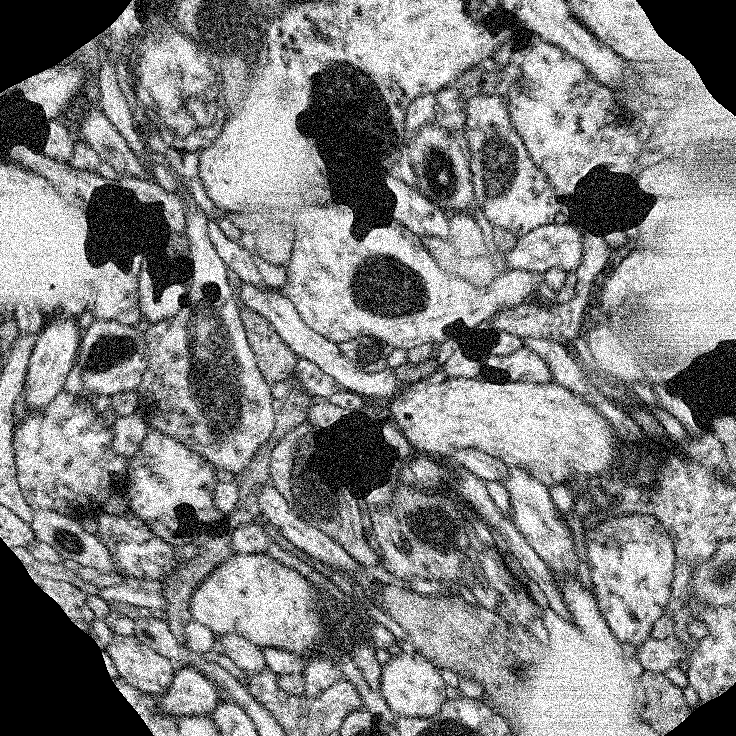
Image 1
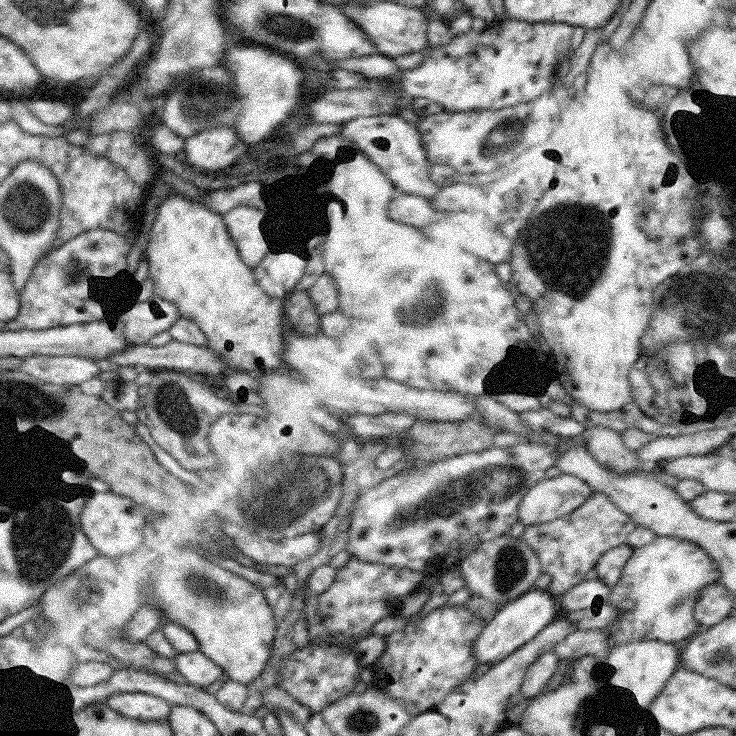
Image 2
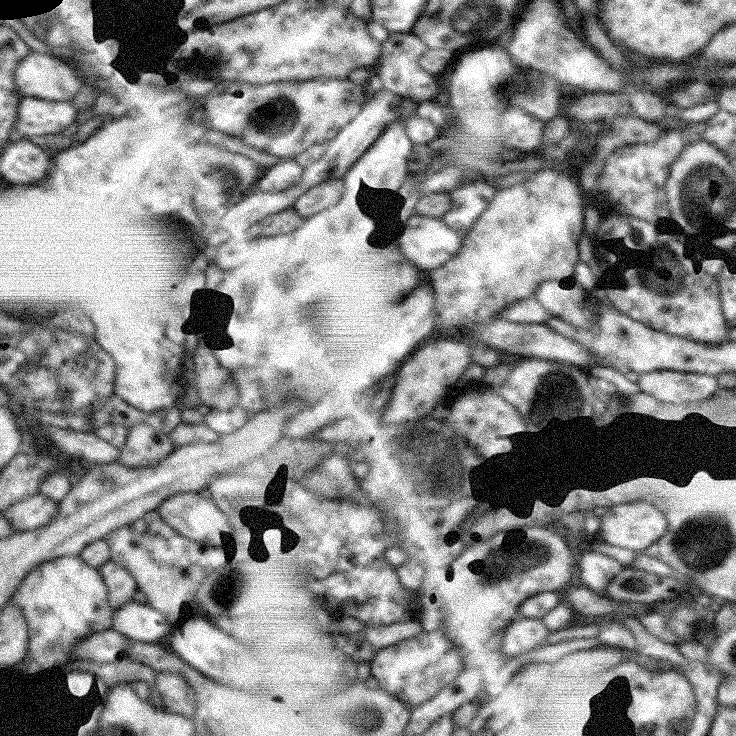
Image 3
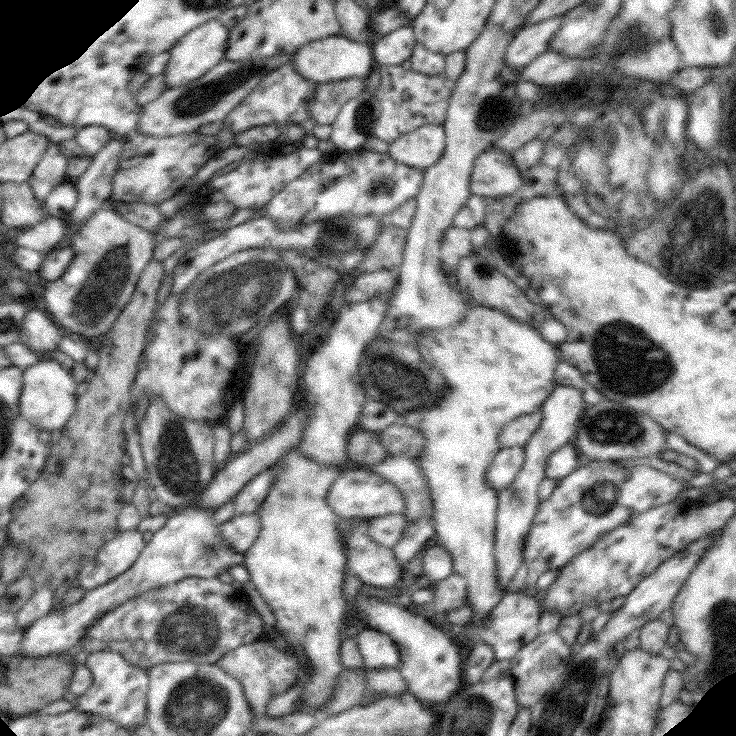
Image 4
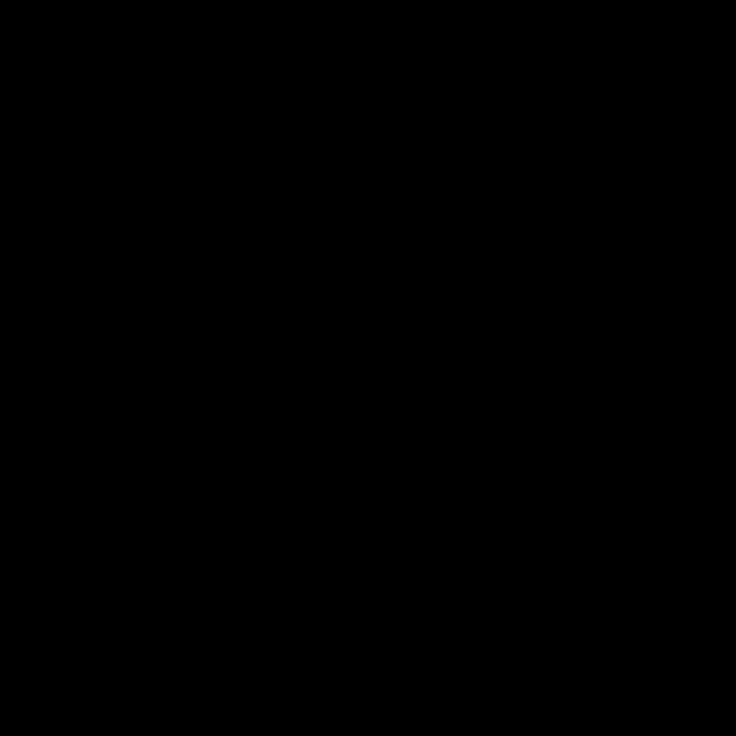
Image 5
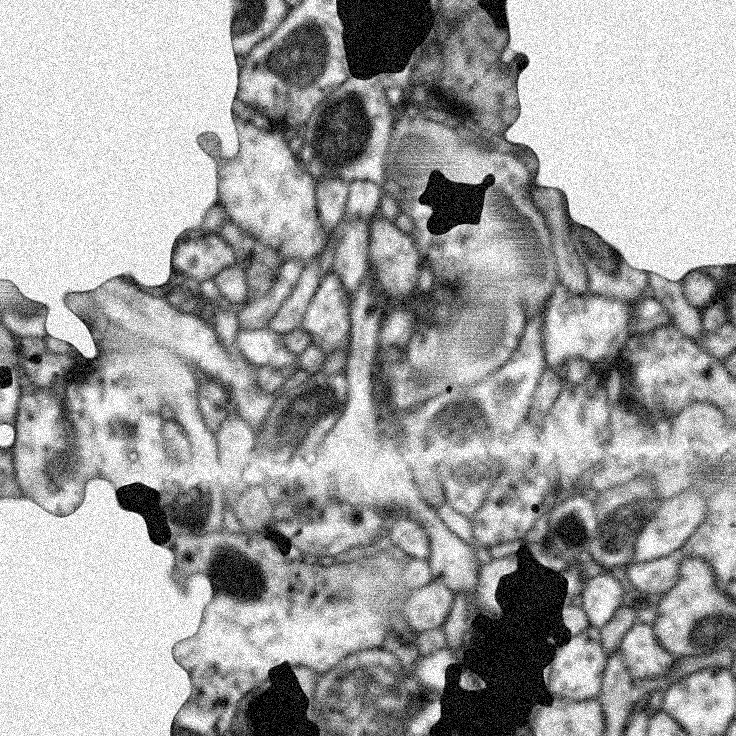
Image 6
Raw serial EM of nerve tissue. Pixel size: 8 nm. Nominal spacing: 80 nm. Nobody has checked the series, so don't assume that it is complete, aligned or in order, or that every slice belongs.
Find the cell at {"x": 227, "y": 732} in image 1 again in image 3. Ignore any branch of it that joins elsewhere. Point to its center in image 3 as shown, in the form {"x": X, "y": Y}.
{"x": 590, "y": 663}

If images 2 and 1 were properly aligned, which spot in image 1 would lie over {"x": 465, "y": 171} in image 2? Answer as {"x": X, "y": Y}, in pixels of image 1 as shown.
{"x": 490, "y": 218}

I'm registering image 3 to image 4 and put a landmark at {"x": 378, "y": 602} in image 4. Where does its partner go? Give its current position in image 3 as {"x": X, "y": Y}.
{"x": 494, "y": 161}

